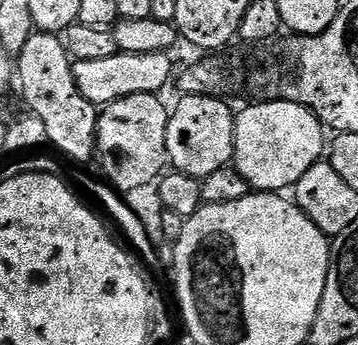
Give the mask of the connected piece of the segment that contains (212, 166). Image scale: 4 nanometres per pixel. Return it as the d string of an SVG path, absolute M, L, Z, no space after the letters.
M183 96L167 122L167 158L176 173L202 178L228 167L235 154L236 113L226 99Z

